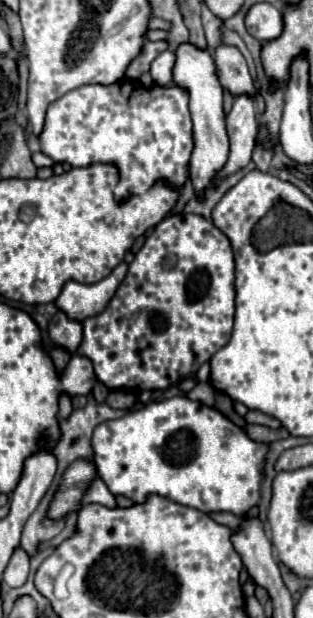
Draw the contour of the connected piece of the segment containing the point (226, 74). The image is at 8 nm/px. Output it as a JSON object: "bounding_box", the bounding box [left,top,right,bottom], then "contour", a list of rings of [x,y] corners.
{"bounding_box":[215,46,255,96],"contour":[[[219,46],[215,50],[215,64],[221,86],[227,88],[233,96],[239,96],[239,92],[251,92],[251,96],[255,94],[247,62],[235,46]]]}

